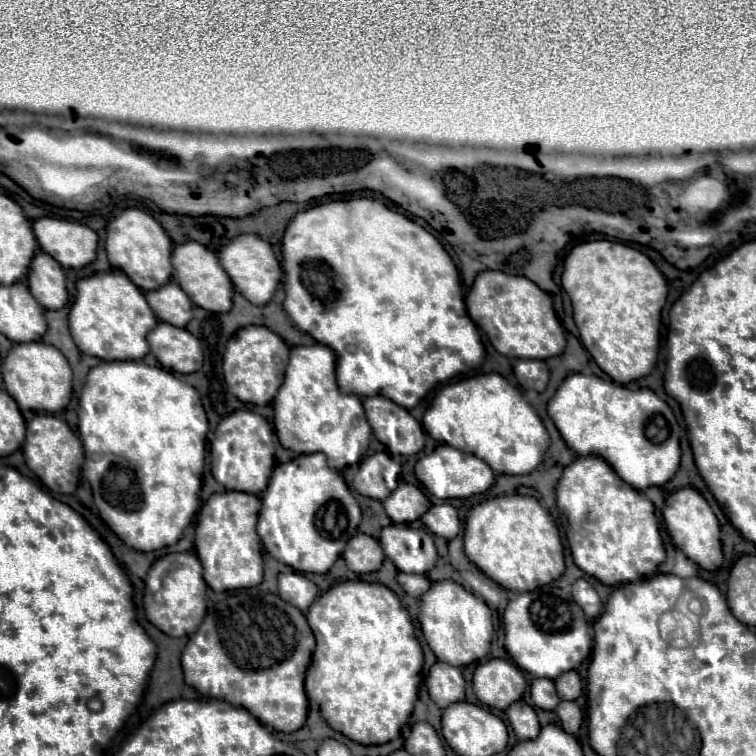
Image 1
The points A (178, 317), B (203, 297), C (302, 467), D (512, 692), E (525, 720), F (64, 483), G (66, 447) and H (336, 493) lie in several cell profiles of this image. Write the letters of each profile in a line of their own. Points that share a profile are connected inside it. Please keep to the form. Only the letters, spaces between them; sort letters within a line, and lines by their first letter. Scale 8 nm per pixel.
A
B
C H
D
E
F G

